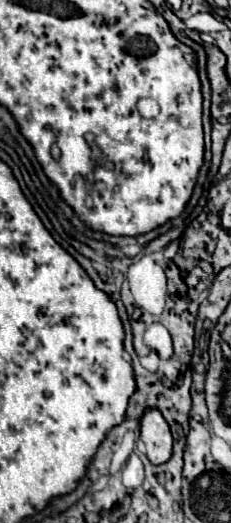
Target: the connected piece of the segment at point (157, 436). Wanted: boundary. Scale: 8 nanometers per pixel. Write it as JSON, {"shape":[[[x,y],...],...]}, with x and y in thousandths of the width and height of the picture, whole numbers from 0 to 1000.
{"shape":[[[636,778],[602,805],[610,843],[628,851],[628,870],[654,885],[697,889],[740,874],[749,859],[749,836],[732,824],[732,813],[697,786],[671,778]]]}

